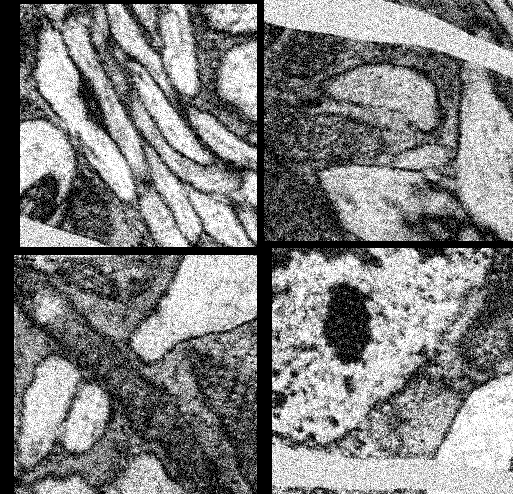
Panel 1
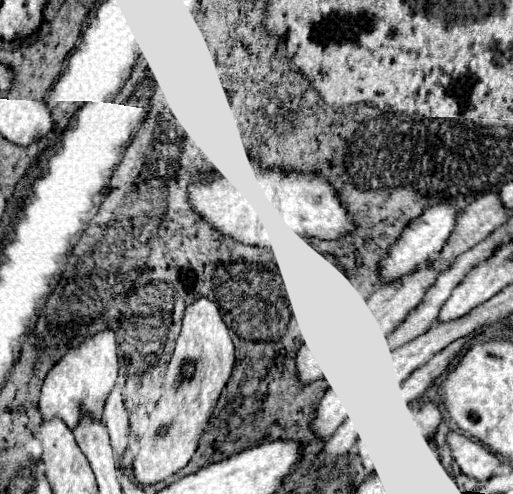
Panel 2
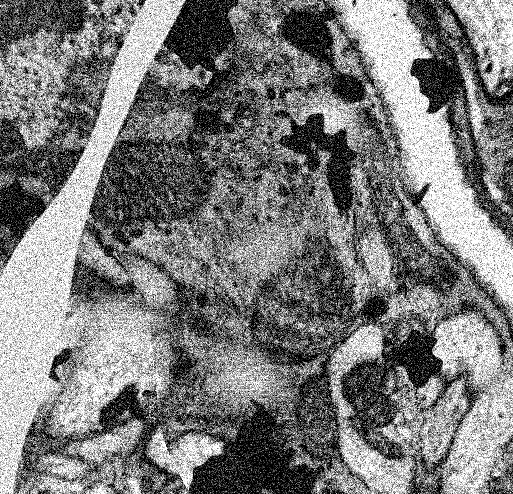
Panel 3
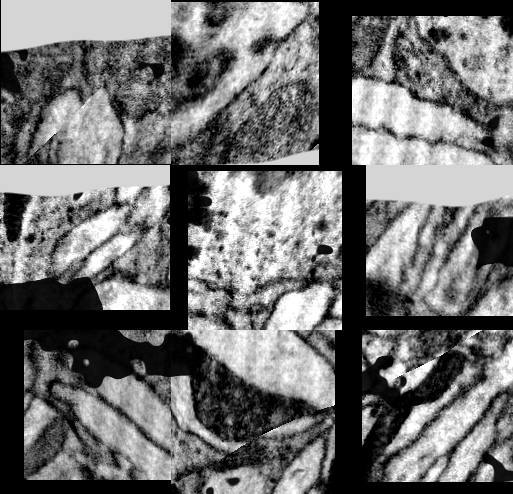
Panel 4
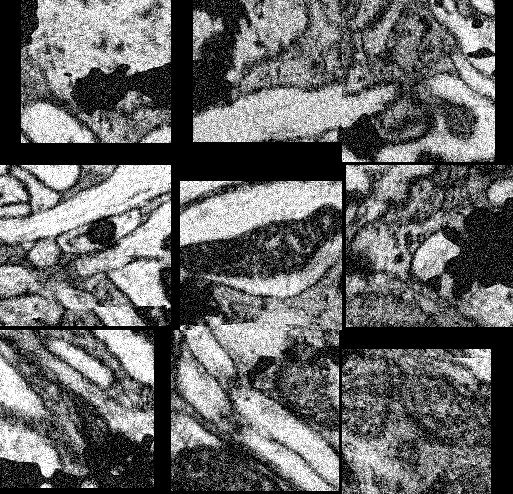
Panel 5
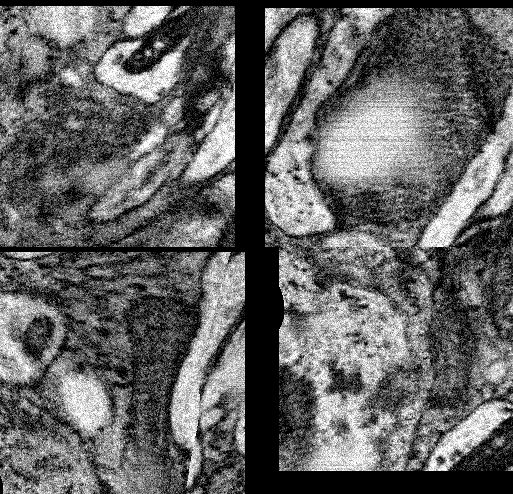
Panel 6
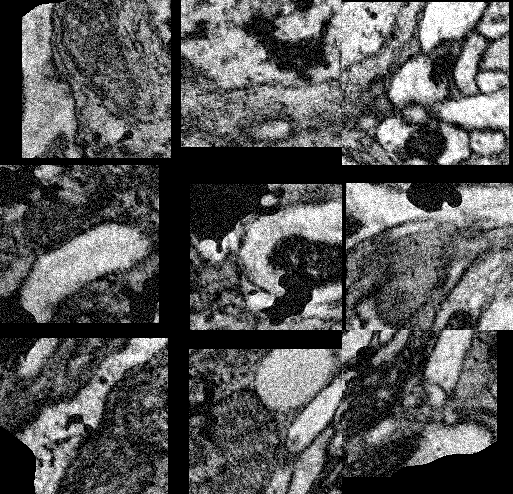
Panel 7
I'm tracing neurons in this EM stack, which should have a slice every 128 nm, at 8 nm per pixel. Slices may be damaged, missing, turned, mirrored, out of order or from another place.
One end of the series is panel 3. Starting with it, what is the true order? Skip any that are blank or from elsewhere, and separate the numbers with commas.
3, 2, 1, 4, 5, 7, 6

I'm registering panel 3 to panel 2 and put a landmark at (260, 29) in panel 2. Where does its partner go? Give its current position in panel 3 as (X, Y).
(281, 61)

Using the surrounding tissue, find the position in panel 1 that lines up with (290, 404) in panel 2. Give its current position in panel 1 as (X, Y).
(188, 241)

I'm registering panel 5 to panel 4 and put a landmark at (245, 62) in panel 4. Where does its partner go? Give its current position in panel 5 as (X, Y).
(427, 252)

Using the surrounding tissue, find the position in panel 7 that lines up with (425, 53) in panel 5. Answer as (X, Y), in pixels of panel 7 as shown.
(36, 133)

